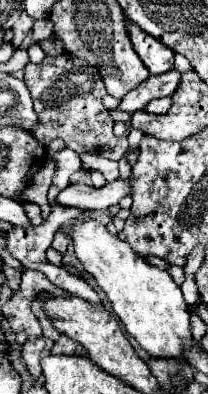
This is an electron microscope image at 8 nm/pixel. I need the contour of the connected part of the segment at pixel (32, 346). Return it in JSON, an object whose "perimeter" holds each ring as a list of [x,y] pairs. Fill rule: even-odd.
{"perimeter":[[[39,336],[39,338],[29,338],[25,344],[23,344],[23,362],[25,366],[29,368],[31,376],[33,378],[39,378],[41,376],[41,360],[45,356],[51,354],[51,346],[53,346],[53,340],[51,338],[45,338],[45,336]]]}

